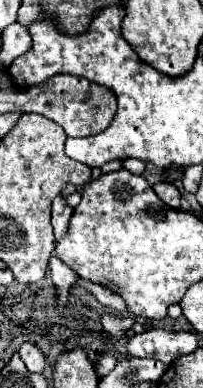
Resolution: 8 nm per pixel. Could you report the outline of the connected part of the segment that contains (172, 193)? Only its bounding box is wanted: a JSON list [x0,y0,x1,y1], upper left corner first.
[154,183,180,209]

